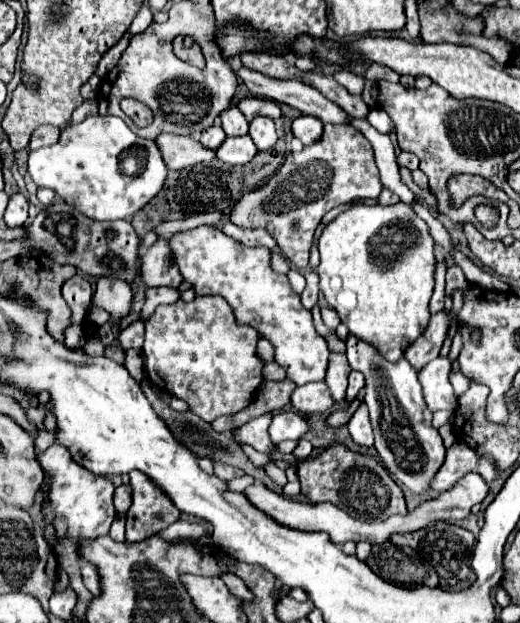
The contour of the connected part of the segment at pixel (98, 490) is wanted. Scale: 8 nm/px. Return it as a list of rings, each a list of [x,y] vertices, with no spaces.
[[[52,445],[37,457],[46,473],[46,481],[50,482],[50,501],[44,509],[46,525],[54,525],[58,539],[70,535],[74,545],[78,545],[78,537],[94,539],[106,535],[110,531],[112,521],[116,519],[116,509],[112,503],[114,485],[106,477],[98,477],[88,469],[78,465],[70,452],[61,445]]]

